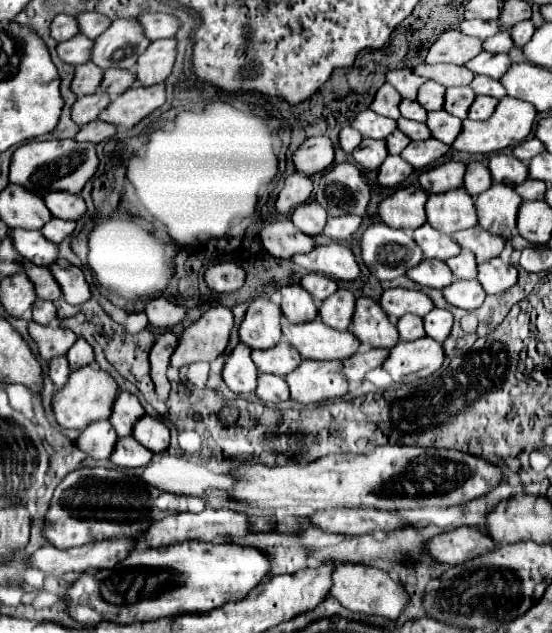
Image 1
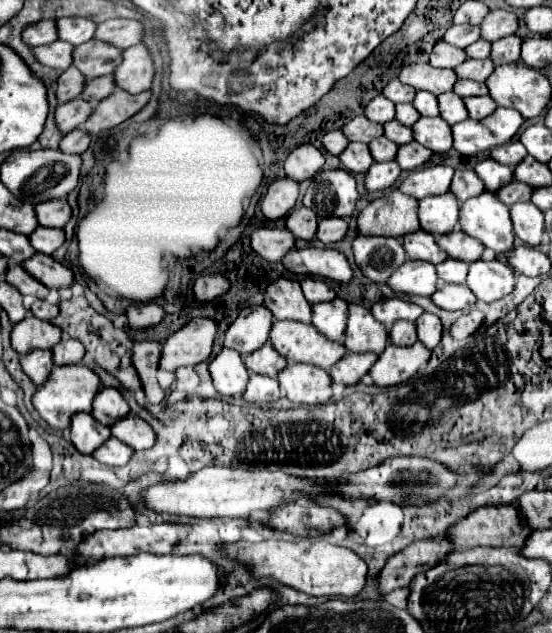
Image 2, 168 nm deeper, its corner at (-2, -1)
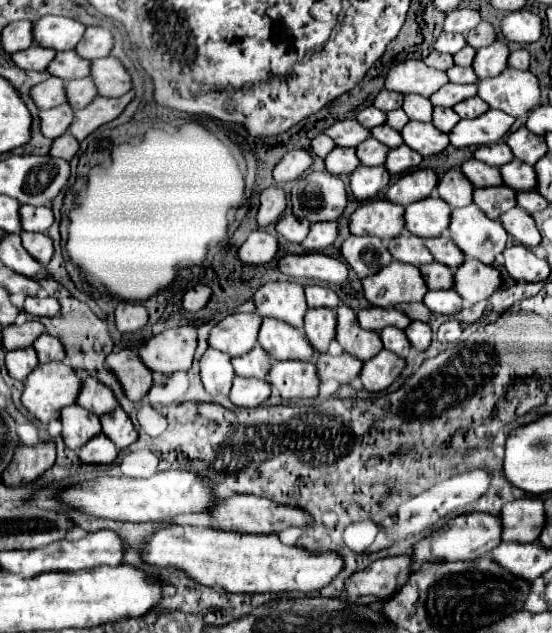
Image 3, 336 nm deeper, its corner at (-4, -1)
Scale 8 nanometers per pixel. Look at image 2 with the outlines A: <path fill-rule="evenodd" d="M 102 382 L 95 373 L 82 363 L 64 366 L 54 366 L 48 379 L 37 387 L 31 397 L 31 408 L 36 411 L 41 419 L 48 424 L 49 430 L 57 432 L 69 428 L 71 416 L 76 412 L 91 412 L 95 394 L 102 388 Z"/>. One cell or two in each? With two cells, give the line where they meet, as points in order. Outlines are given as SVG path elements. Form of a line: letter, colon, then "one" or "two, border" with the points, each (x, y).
A: one

